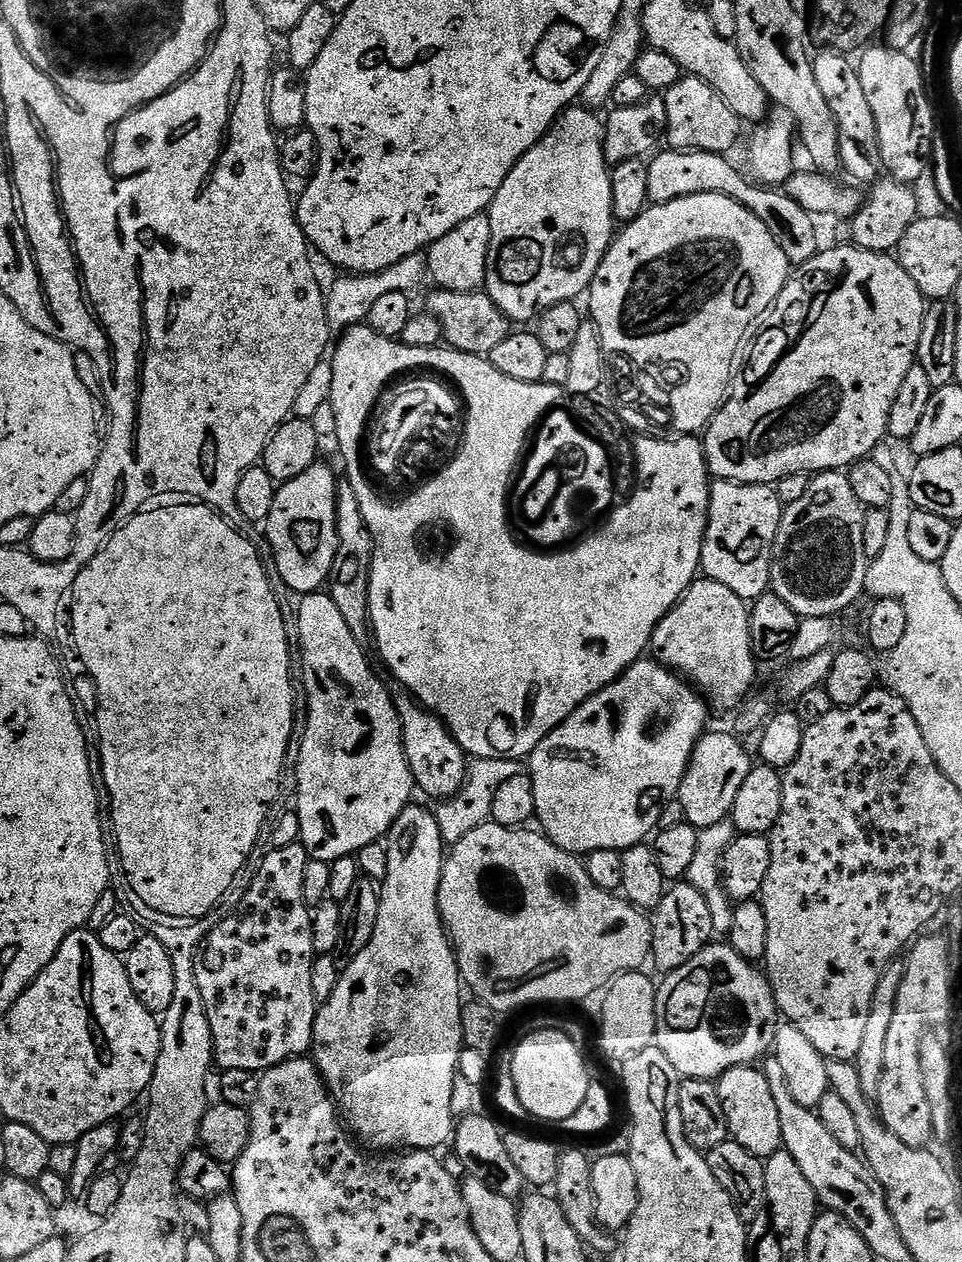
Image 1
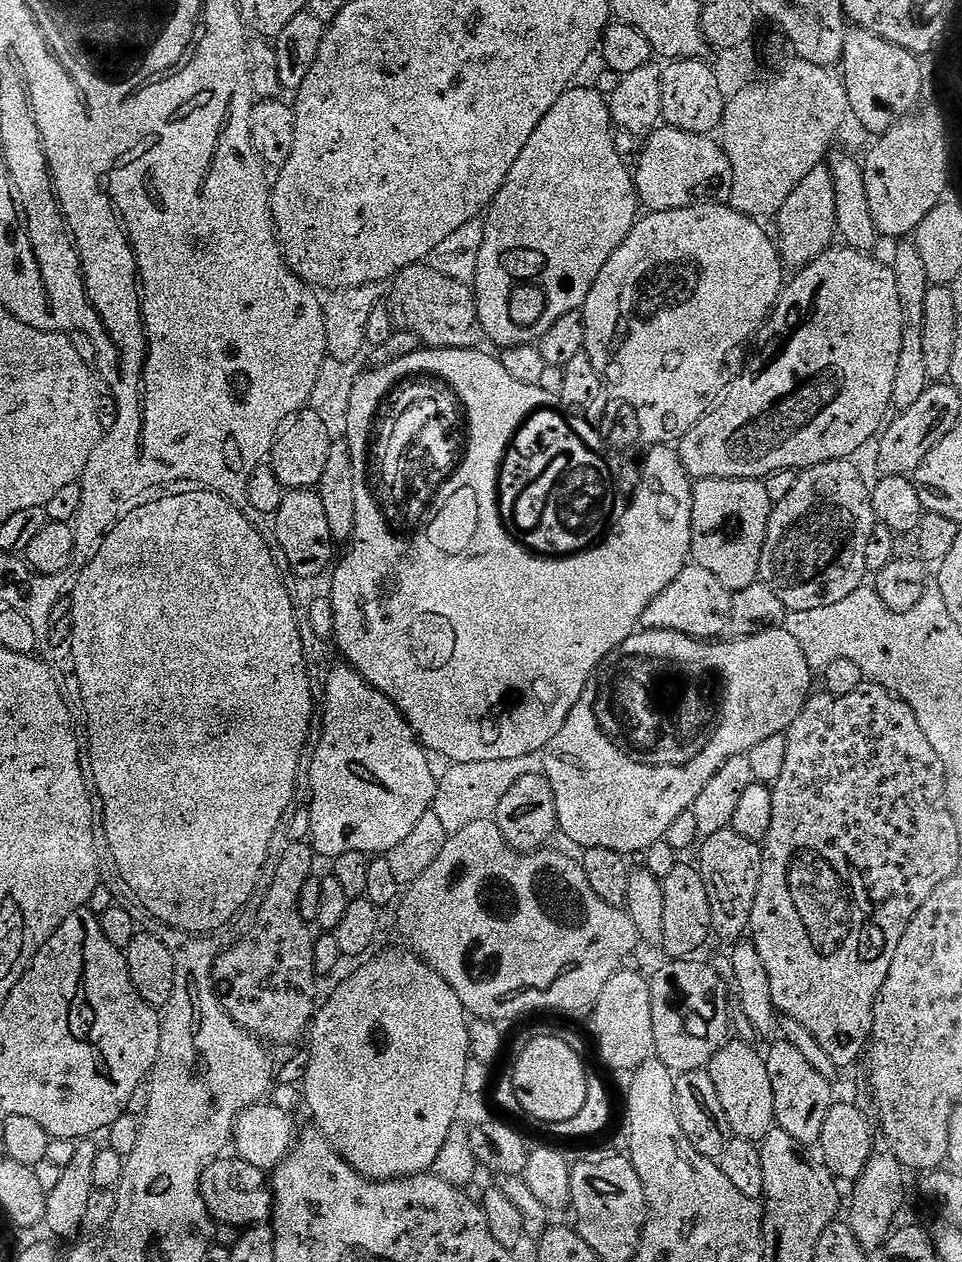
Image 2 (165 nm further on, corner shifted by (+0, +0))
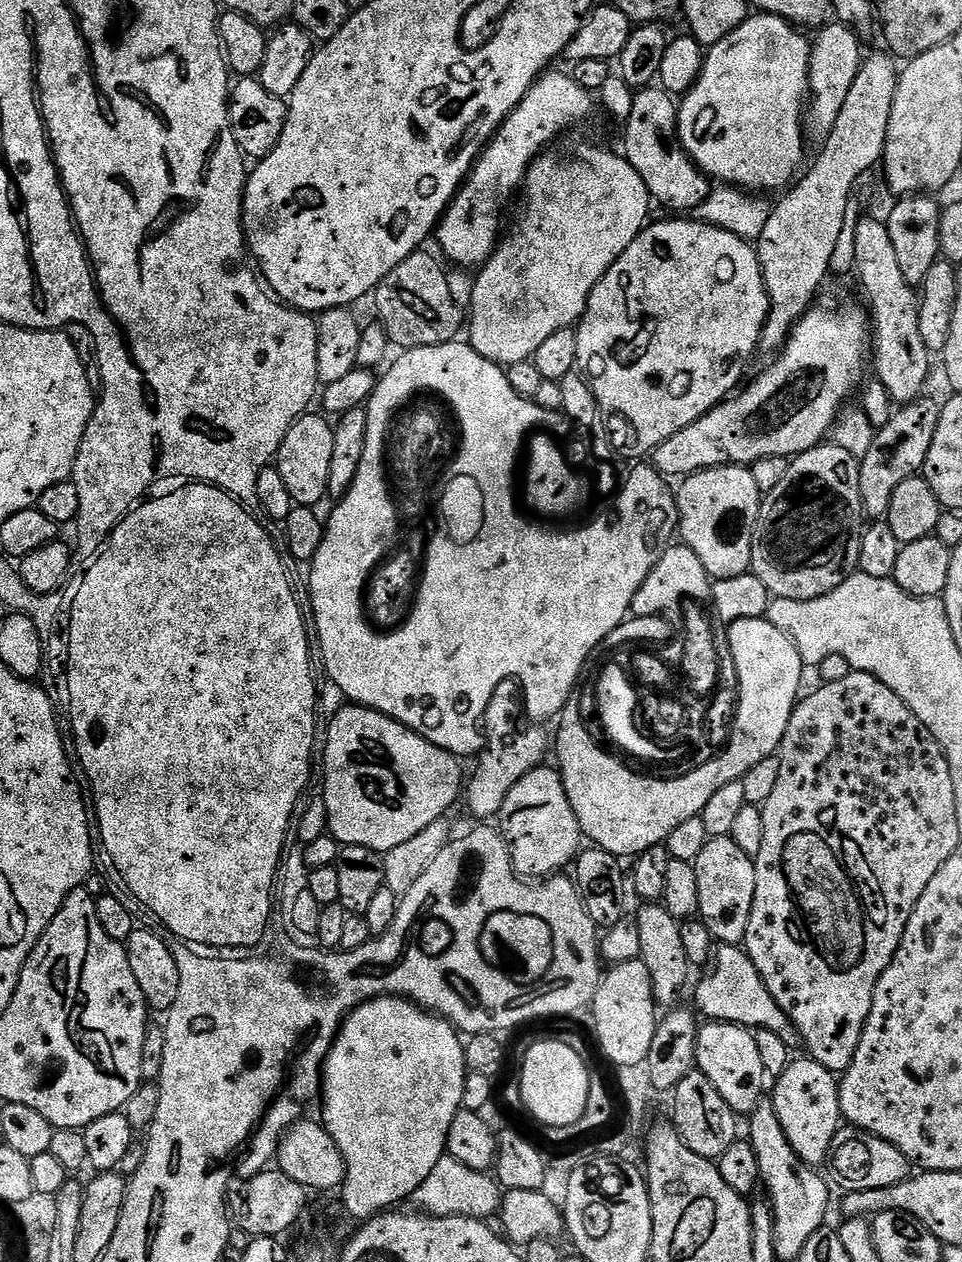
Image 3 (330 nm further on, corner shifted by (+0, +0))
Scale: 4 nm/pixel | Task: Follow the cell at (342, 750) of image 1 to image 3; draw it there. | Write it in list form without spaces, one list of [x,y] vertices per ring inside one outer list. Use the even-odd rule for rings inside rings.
[[[348,706],[352,708],[344,708],[341,710],[340,713],[337,714],[336,717],[332,720],[332,725],[328,728],[328,741],[323,741],[322,744],[322,752],[324,748],[324,789],[322,789],[322,795],[325,798],[325,808],[326,808],[326,814],[328,815],[328,821],[327,821],[327,831],[330,833],[332,837],[334,837],[337,842],[341,844],[341,846],[345,844],[353,844],[354,846],[366,846],[370,850],[374,850],[375,852],[382,852],[382,853],[388,853],[390,850],[394,850],[396,846],[401,846],[404,842],[410,842],[410,838],[414,836],[414,834],[421,833],[422,830],[425,830],[426,826],[428,826],[430,823],[434,822],[436,819],[443,817],[445,813],[448,811],[447,808],[451,806],[452,803],[455,802],[456,799],[461,799],[462,796],[462,789],[465,787],[466,784],[466,772],[464,776],[464,772],[462,769],[460,769],[461,761],[457,759],[457,757],[453,756],[452,753],[447,752],[446,750],[442,750],[438,746],[434,746],[429,740],[427,740],[424,736],[419,736],[417,732],[413,728],[407,728],[404,724],[399,724],[397,720],[393,720],[392,717],[385,714],[385,712],[378,712],[374,708],[365,708],[363,706]]]

